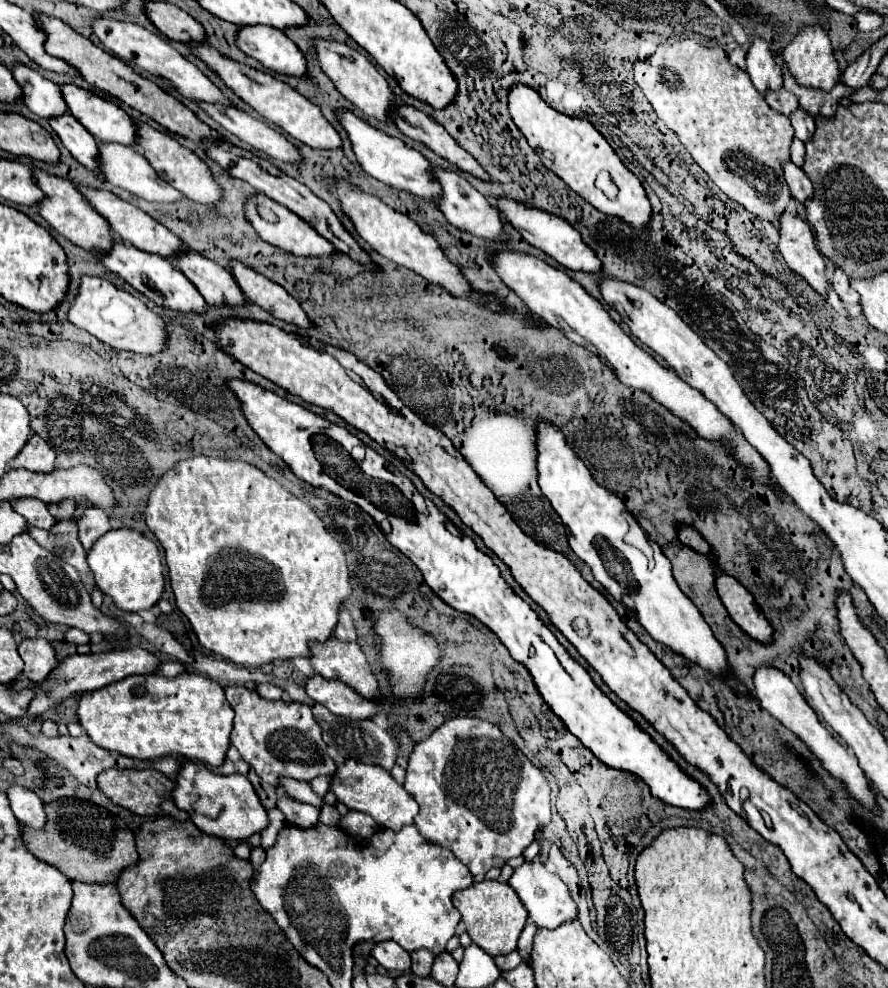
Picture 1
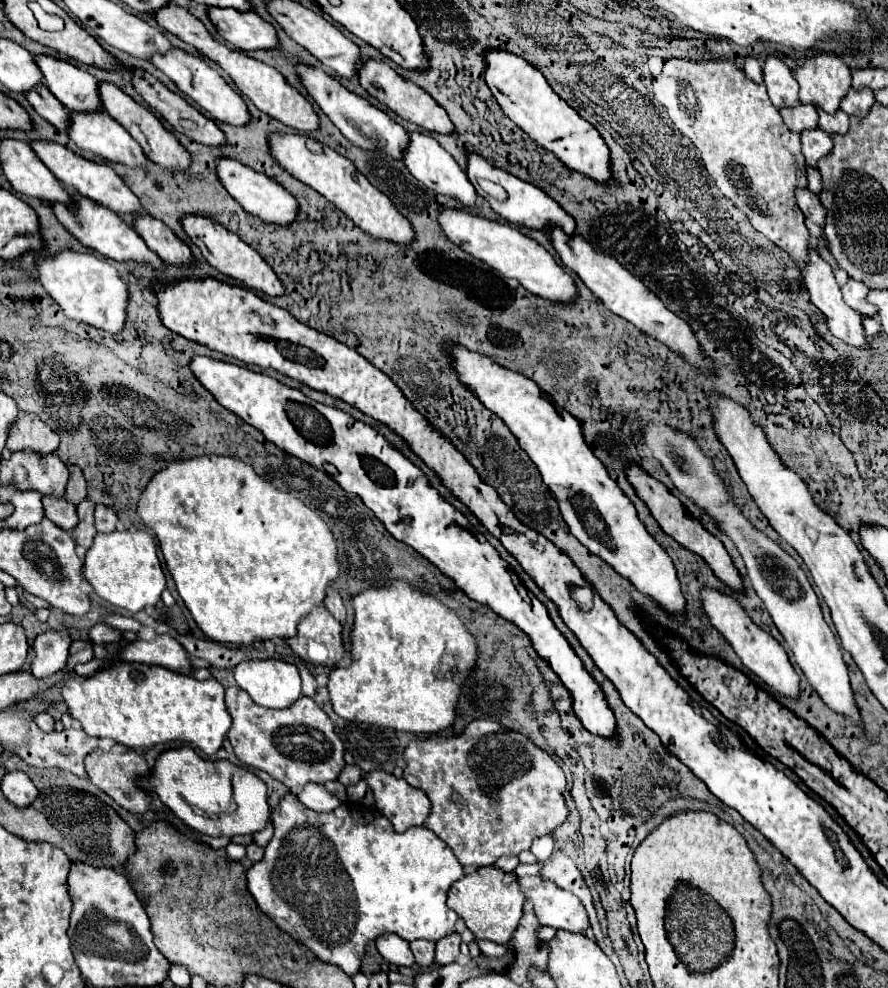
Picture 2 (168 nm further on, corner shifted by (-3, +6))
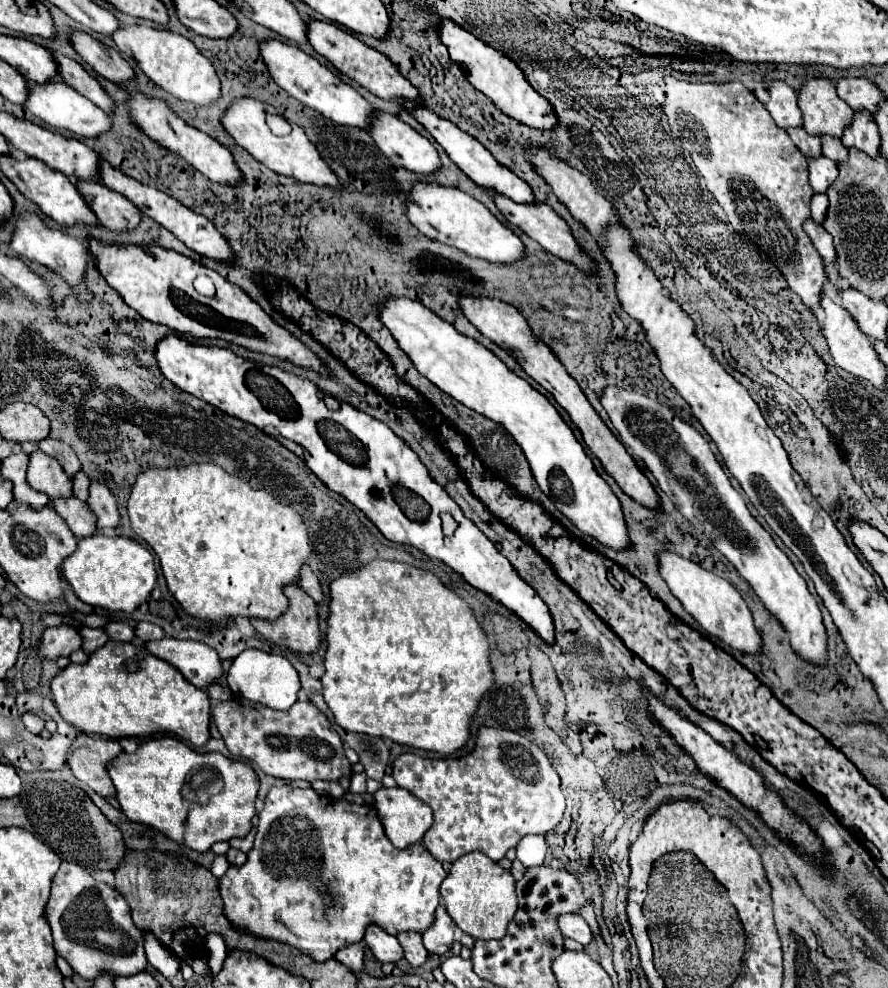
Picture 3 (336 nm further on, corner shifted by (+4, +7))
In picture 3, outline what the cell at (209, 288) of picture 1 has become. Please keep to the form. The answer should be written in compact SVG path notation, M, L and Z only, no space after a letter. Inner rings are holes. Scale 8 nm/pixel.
M77 183L77 187L85 195L85 201L89 203L91 211L95 211L103 227L115 233L129 233L139 227L141 211L133 207L125 195L119 195L101 183Z

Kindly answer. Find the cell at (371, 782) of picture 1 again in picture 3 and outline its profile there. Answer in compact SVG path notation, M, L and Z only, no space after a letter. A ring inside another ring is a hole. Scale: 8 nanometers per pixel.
M381 787L373 799L385 835L399 849L421 841L433 823L431 807L403 787Z

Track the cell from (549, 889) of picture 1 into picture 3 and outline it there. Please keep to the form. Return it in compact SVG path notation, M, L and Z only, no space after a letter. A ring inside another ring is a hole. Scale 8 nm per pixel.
M579 913L557 915L557 927L563 933L563 937L575 939L581 945L587 945L593 939L593 933L591 933L589 925L583 921L583 917Z

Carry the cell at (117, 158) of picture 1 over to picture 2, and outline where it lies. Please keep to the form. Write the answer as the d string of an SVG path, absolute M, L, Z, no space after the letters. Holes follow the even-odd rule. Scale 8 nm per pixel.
M68 112L70 124L68 124L68 136L70 140L74 140L76 146L80 146L86 152L92 152L94 156L100 156L104 160L112 160L112 162L122 162L128 168L136 168L146 164L146 156L140 148L140 144L106 112Z

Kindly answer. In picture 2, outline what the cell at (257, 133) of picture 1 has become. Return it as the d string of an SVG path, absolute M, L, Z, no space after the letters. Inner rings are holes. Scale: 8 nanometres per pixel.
M172 46L166 54L160 54L156 52L156 56L152 56L150 60L158 70L162 70L176 86L180 92L184 92L188 98L192 98L200 108L204 108L212 118L216 120L222 120L222 122L228 122L228 124L246 124L250 120L250 114L248 114L248 108L244 104L244 100L240 98L238 92L234 92L226 80L222 78L222 74L218 70L214 70L204 58L196 58L188 52L184 52L182 48L176 48Z

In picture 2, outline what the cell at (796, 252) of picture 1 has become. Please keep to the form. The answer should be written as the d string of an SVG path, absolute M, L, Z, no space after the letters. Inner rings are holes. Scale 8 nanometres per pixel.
M810 250L810 264L804 268L804 282L806 282L808 294L810 294L810 302L826 316L826 324L828 324L830 334L836 336L838 340L842 340L848 346L868 348L866 334L864 334L864 328L862 328L862 316L842 300L842 292L840 292L840 286L834 280L830 264L816 250Z

